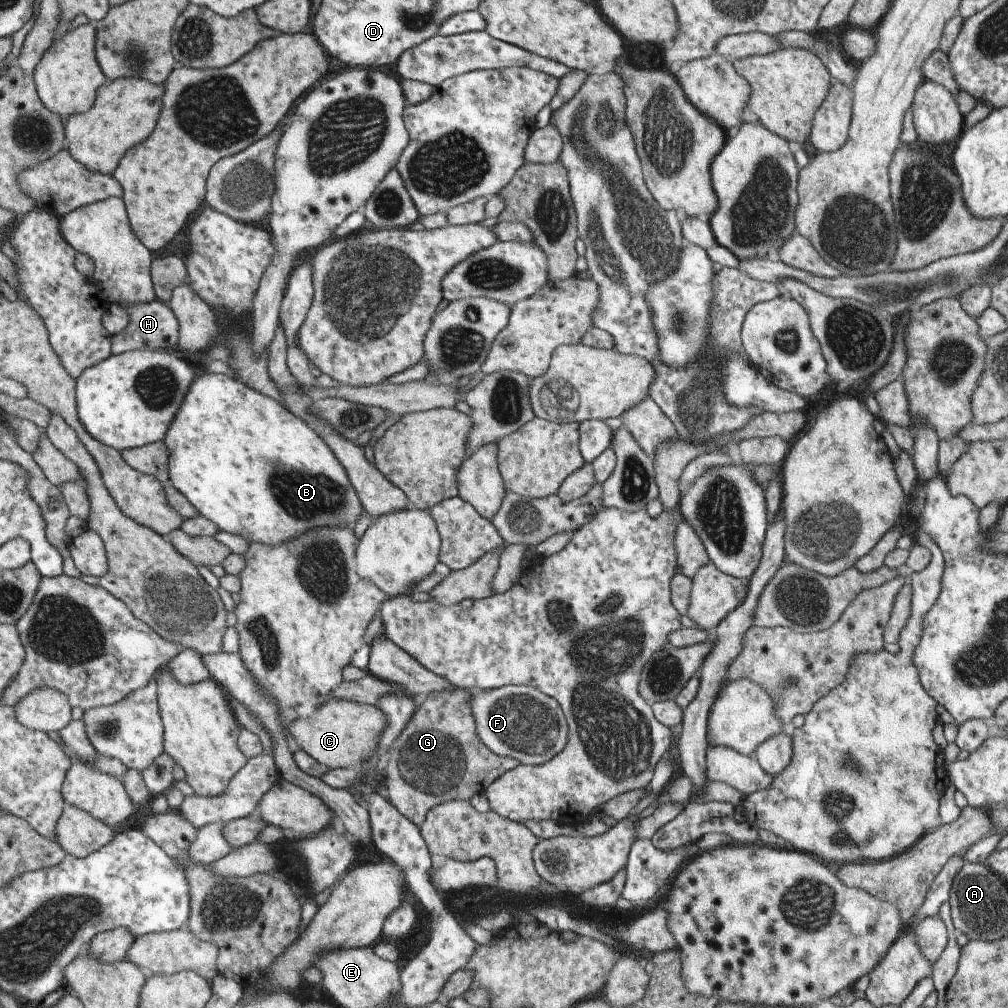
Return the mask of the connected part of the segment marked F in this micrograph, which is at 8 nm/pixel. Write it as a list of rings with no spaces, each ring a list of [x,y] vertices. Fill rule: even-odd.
[[[506,685],[490,690],[468,689],[477,738],[497,756],[513,758],[519,765],[543,764],[565,746],[568,727],[559,704],[531,686]]]

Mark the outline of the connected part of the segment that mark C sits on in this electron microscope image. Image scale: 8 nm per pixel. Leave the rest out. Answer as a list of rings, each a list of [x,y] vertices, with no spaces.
[[[329,699],[311,716],[289,722],[286,733],[317,764],[326,769],[349,769],[356,768],[365,756],[373,752],[381,728],[385,728],[385,716],[381,716],[375,706],[346,699]]]

